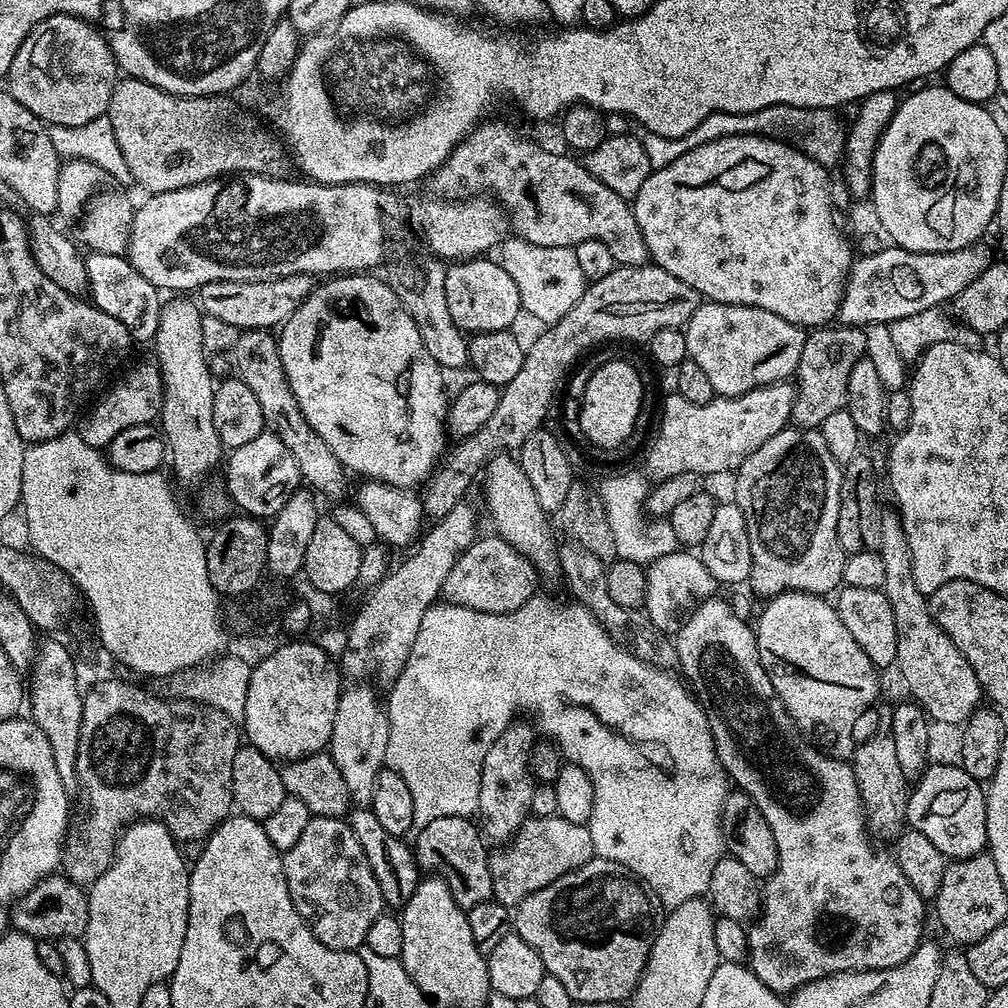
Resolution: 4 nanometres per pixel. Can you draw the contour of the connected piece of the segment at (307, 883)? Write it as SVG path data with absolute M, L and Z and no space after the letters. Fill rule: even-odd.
M313 816L306 822L306 830L302 830L298 842L294 842L294 846L290 846L290 850L283 853L282 859L290 898L298 914L310 926L314 938L318 938L322 946L330 946L339 952L355 952L363 948L366 930L370 930L374 918L378 918L385 911L386 905L370 862L367 861L349 821L344 818L335 820L325 816Z

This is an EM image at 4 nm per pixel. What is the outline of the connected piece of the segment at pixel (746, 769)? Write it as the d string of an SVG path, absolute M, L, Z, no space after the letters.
M716 599L701 600L692 609L687 619L679 625L674 636L674 645L679 667L684 667L685 677L683 676L683 679L690 685L700 707L708 713L708 725L716 743L716 753L724 764L725 770L728 771L731 783L739 791L750 797L758 806L758 810L762 810L762 818L766 818L766 822L774 834L774 842L778 846L778 866L775 872L767 877L762 888L762 911L760 914L762 920L760 923L753 923L749 927L749 967L767 988L779 996L784 996L807 984L809 980L818 980L822 976L830 976L837 972L850 972L866 968L893 968L899 964L905 964L916 952L916 947L922 942L920 923L924 920L925 897L920 896L914 890L914 886L910 886L910 882L904 880L902 870L896 864L895 859L888 857L887 860L884 855L876 854L868 846L864 838L864 836L866 837L866 822L860 803L860 792L856 786L851 763L833 760L819 747L809 743L803 735L798 734L791 716L784 708L784 703L780 701L779 694L774 690L766 670L760 664L753 625L747 624L726 601Z

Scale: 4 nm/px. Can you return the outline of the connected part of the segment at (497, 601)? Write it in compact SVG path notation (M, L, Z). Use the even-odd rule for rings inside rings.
M481 535L456 560L454 570L444 579L442 596L447 603L461 604L486 614L506 614L533 599L538 573L531 562L515 552L498 535ZM481 539L481 540L480 540Z

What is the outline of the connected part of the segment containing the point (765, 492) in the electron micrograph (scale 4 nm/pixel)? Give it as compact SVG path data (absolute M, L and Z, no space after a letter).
M789 426L774 434L774 438L762 442L750 458L740 463L734 472L734 502L742 510L750 534L752 569L746 581L747 587L752 587L763 598L781 596L784 592L832 594L841 587L846 559L838 542L841 475L841 465L830 454L822 434L817 429L799 426Z

